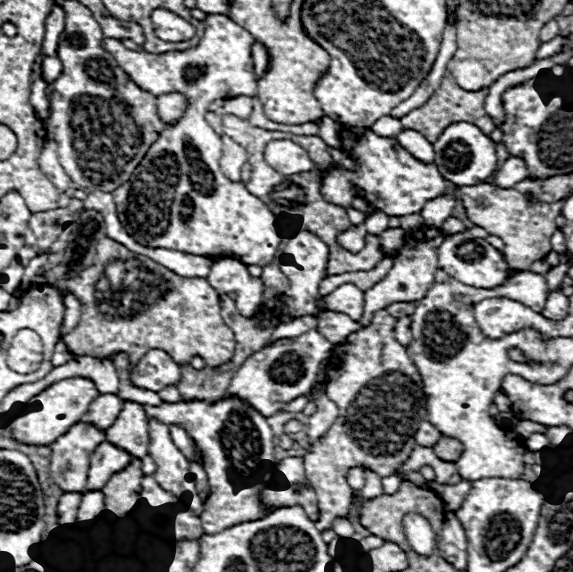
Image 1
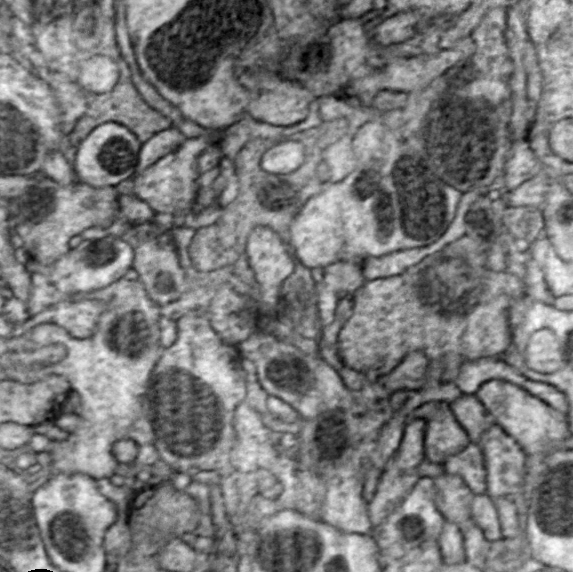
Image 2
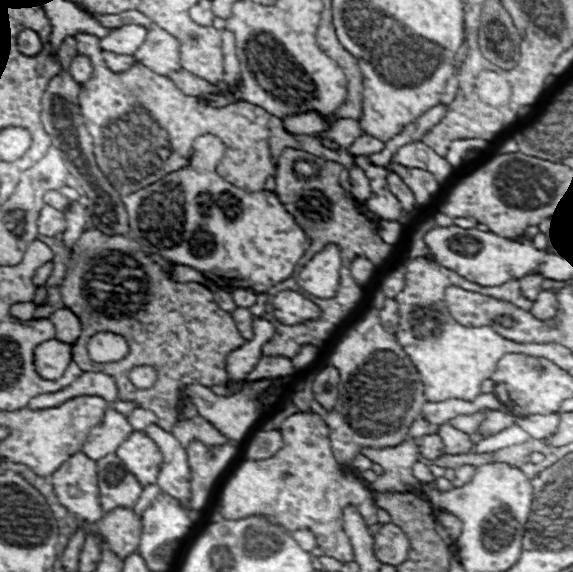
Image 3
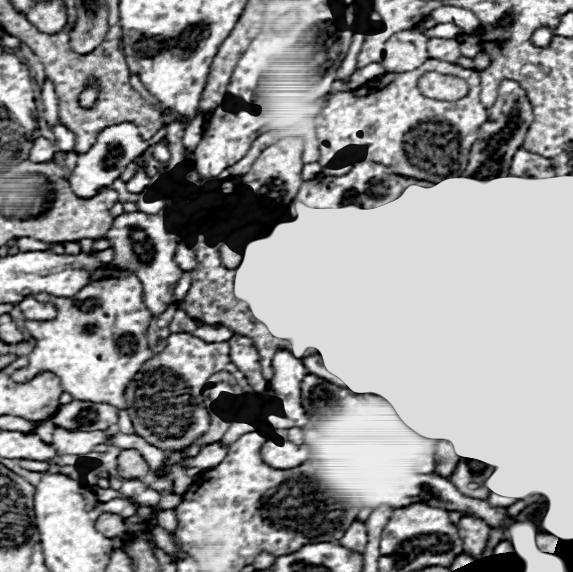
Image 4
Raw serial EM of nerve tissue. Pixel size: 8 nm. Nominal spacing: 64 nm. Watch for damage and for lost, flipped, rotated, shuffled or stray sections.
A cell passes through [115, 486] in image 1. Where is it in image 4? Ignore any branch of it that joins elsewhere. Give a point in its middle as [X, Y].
[473, 532]

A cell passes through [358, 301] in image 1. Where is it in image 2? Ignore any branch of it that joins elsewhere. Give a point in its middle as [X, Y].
[225, 302]

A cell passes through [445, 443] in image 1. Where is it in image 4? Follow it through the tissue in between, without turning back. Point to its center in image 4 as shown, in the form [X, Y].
[130, 465]

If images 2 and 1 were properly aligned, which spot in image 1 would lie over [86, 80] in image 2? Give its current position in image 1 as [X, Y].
[486, 80]

